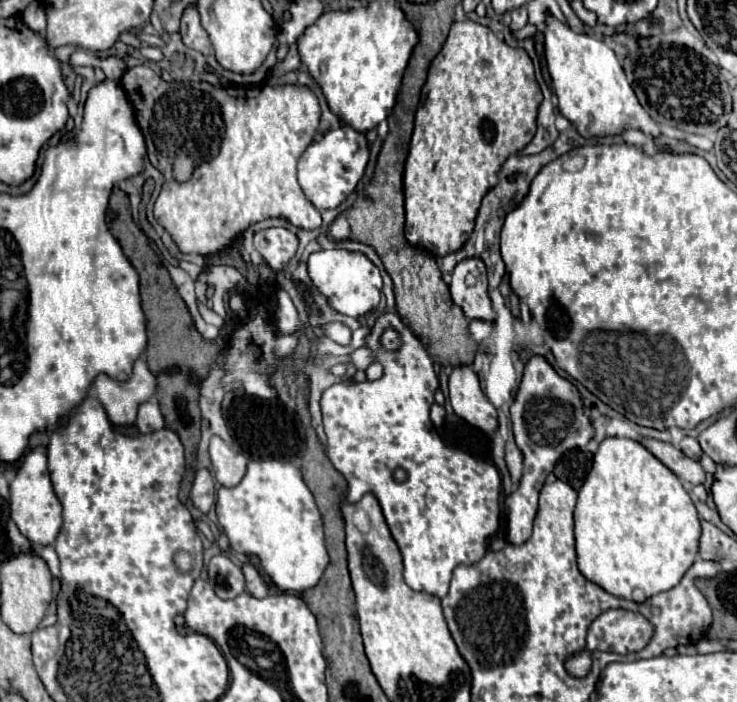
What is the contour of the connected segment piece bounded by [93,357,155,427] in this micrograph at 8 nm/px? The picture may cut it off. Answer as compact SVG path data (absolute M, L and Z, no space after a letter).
M139 357L129 381L113 381L107 375L99 375L93 383L93 395L101 401L107 417L113 425L129 427L135 423L137 409L155 391L155 377L147 369L145 357Z

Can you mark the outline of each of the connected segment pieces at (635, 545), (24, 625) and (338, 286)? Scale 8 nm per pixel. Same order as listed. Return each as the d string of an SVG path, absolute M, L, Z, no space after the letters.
M605 437L593 457L591 471L579 489L575 507L575 541L579 571L603 587L607 593L623 599L633 599L633 591L643 591L653 597L675 587L685 571L693 565L699 549L699 515L679 477L665 467L639 441L623 437Z
M15 553L9 561L1 565L1 615L5 625L13 633L33 633L41 619L47 613L47 607L51 603L51 573L47 569L47 563L39 555L25 555Z
M343 249L317 251L317 253L311 253L307 261L307 271L315 289L323 297L327 297L329 305L341 315L361 317L379 305L381 275L379 275L379 269L363 253L353 253L353 251L343 251Z

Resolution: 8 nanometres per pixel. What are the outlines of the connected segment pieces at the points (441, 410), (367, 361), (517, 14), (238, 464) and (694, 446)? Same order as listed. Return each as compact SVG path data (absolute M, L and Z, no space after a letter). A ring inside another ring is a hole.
M434 403L430 410L430 419L435 428L439 428L444 425L446 411L445 408L438 403Z
M363 346L355 350L351 355L351 359L356 369L361 369L361 371L365 371L365 369L375 361L373 351L371 351L367 346Z
M519 7L519 9L515 9L515 11L511 11L511 25L509 25L509 29L511 31L517 31L517 29L523 29L525 25L527 25L527 9L525 7Z
M211 437L209 441L209 455L211 455L211 465L215 479L223 487L235 487L245 471L247 471L247 459L243 453L231 449L221 437Z
M683 437L683 439L681 439L681 451L683 451L687 457L695 459L695 461L699 461L699 457L701 457L701 447L699 447L697 439L693 439L693 437Z

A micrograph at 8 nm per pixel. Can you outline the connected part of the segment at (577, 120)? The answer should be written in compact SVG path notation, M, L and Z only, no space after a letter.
M551 13L545 23L545 61L559 99L559 111L577 125L577 131L583 137L601 137L615 135L621 129L639 129L651 139L657 137L659 129L639 105L613 49L593 35L575 33Z

